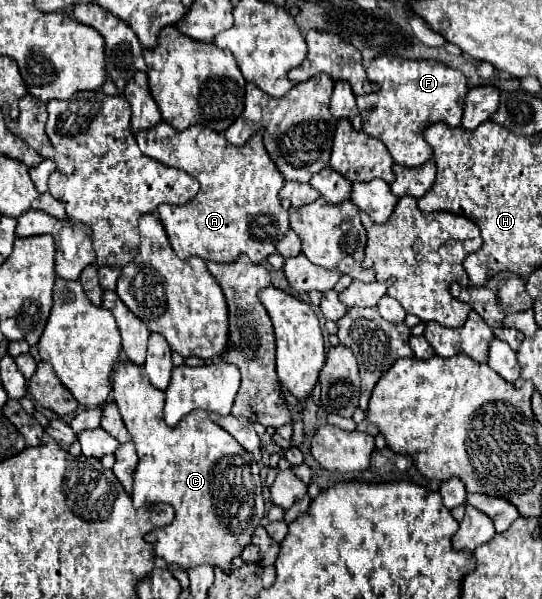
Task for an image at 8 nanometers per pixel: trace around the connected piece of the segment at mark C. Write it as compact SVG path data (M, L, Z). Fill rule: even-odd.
M119 364L115 368L113 396L139 454L131 495L133 506L140 508L163 502L171 504L175 510L173 522L165 528L151 530L145 536L145 542L153 546L155 556L163 558L167 566L179 566L187 572L195 566L207 564L211 568L225 568L225 572L229 572L229 568L233 568L233 558L239 556L247 544L251 544L253 532L265 518L259 464L229 432L221 430L221 426L217 426L205 410L193 410L177 426L167 426L163 420L163 392L149 384L145 370L137 364Z

